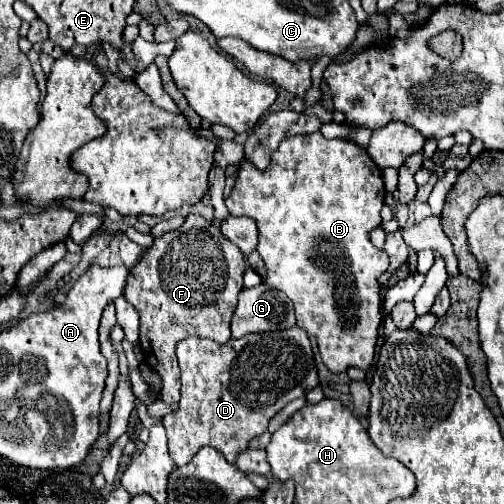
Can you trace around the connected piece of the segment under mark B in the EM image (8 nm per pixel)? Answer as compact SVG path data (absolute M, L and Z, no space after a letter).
M320 132L314 134L306 134L306 136L292 136L286 138L276 152L270 158L270 166L266 170L258 170L250 160L242 160L238 174L236 174L236 182L234 188L230 192L230 196L226 198L226 206L230 210L232 216L250 216L256 220L258 226L258 252L268 268L266 274L266 284L272 288L282 290L286 296L290 296L290 300L294 302L294 310L296 310L296 326L304 328L308 334L312 334L318 342L318 350L322 356L322 362L328 366L330 372L346 372L348 368L362 368L368 370L374 362L374 352L376 352L376 342L378 342L378 328L382 322L382 298L380 298L380 284L378 278L388 270L388 254L380 248L376 248L370 242L370 232L374 228L380 226L382 218L380 218L380 208L384 204L384 182L382 182L382 170L374 164L374 160L368 156L368 152L364 148L360 148L358 144L350 142L350 140L326 140Z

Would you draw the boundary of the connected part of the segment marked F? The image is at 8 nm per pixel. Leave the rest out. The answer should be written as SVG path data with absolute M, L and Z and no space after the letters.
M190 214L186 224L178 230L166 232L156 238L154 244L144 252L144 258L130 270L124 298L136 308L140 316L140 346L150 368L154 368L162 378L162 400L176 404L180 400L180 368L176 360L176 344L186 336L204 336L216 342L230 340L230 318L238 304L238 294L242 290L242 276L246 270L246 260L242 252L232 244L214 222L202 216Z

